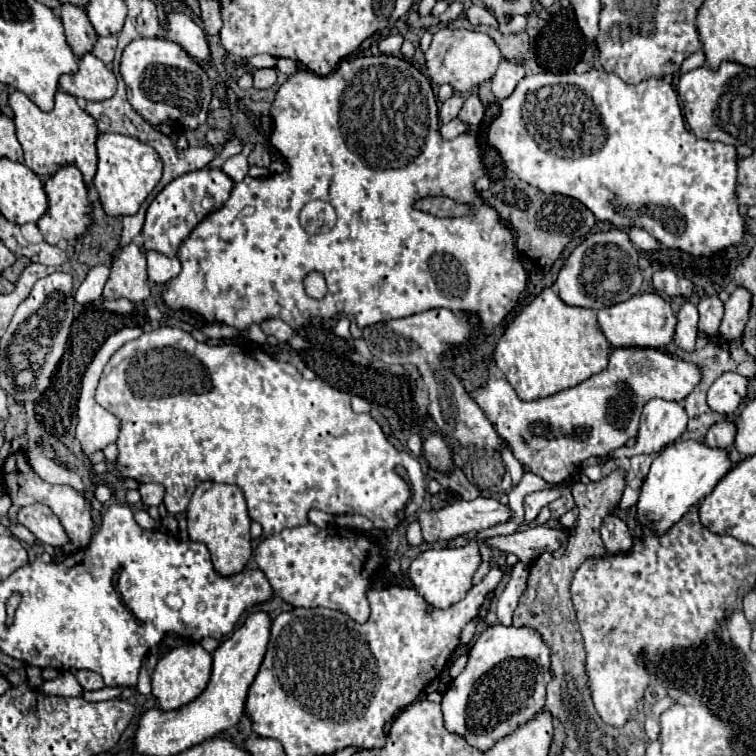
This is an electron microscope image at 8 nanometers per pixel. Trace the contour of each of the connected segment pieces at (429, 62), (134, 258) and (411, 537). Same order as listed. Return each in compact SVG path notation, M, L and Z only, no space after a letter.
M440 27L432 37L430 49L426 51L426 77L436 85L448 83L456 93L464 95L474 91L480 83L490 81L500 65L500 59L502 55L498 45L486 33Z
M136 243L114 249L110 277L104 285L102 297L106 301L128 299L134 305L142 303L150 295L148 275L146 275L146 257Z
M410 523L408 525L408 535L406 535L406 539L408 539L408 545L412 545L412 547L418 547L418 545L422 545L422 533L420 533L420 525L418 523Z

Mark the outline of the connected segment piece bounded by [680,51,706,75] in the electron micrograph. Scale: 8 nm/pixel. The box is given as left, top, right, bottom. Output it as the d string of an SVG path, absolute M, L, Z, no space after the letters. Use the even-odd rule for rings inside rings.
M698 51L698 53L694 53L694 55L690 55L684 63L682 63L682 67L680 67L680 73L684 75L684 73L688 73L688 71L692 71L692 69L698 69L698 67L702 67L706 63L706 59L704 59L704 53L702 51Z

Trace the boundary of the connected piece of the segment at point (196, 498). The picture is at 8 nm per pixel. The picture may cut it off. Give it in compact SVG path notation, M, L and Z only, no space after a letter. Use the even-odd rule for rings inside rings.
M214 481L200 483L186 509L186 519L188 519L190 539L204 543L208 547L212 565L218 575L230 577L244 569L244 565L252 557L252 545L250 545L250 523L252 521L246 511L244 495L236 485L214 483Z

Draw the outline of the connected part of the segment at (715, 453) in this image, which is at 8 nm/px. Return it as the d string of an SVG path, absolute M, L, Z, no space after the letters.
M688 439L666 445L664 453L660 451L654 457L650 471L640 487L640 497L636 503L636 521L652 529L656 535L664 535L666 529L678 523L682 515L690 511L690 507L698 505L714 489L714 485L730 471L732 465L734 463L724 449L712 449L706 443Z

